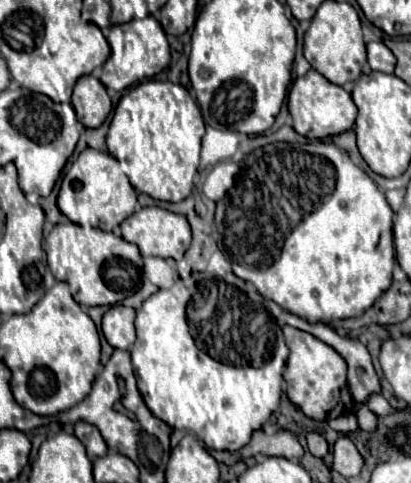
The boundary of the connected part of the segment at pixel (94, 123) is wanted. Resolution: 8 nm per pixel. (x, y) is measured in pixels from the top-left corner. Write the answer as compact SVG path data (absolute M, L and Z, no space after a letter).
M83 75L75 83L71 105L79 123L85 127L99 127L111 111L111 99L105 91L105 85L93 75Z

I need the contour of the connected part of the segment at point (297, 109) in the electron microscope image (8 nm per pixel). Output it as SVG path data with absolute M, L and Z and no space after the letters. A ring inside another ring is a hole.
M309 69L303 77L295 79L289 91L287 107L293 117L293 129L299 135L309 137L309 139L327 139L327 137L341 135L355 125L355 117L357 117L357 107L351 95L343 87L327 81L315 69Z

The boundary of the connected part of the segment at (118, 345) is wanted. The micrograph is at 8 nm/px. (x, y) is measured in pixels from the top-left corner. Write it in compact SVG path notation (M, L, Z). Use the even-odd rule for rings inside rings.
M113 305L105 315L103 315L103 335L107 343L115 349L129 349L135 341L135 309L125 307L125 305Z

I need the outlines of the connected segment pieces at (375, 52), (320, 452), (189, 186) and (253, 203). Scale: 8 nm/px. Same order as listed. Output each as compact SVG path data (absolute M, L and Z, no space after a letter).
M381 41L367 43L367 59L369 59L369 67L373 71L393 73L393 69L395 69L395 55Z
M309 433L307 435L307 443L309 443L309 453L313 457L317 457L317 459L323 459L329 453L327 441L321 435L317 435L317 433Z
M147 79L119 101L109 125L107 149L117 161L129 165L127 175L137 193L177 203L193 191L203 135L201 111L187 89L171 81Z
M311 141L305 145L299 143L271 143L265 147L259 147L239 161L239 171L235 175L235 183L229 189L229 193L217 203L217 215L215 215L215 225L219 231L219 247L227 255L233 273L241 277L243 281L249 281L257 287L257 291L269 299L287 309L293 315L299 315L301 319L309 323L329 323L335 319L349 319L349 317L359 317L363 311L367 311L375 299L389 289L391 285L391 275L393 275L393 265L395 265L395 249L393 249L393 233L391 233L391 221L393 221L393 211L389 203L385 201L383 193L377 189L377 185L349 159L347 153L343 153L337 145L327 143L327 141Z

